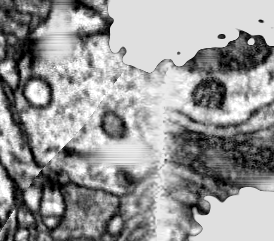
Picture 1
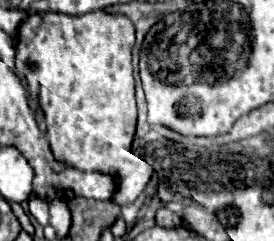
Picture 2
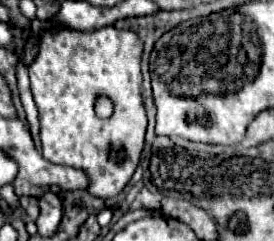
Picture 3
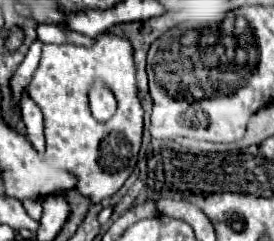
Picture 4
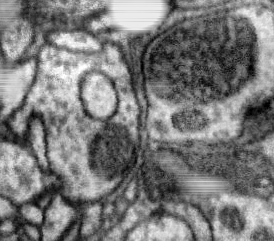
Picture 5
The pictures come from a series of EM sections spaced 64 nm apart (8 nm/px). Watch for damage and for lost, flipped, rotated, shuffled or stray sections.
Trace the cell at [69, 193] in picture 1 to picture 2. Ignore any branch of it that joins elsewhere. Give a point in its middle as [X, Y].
[90, 217]

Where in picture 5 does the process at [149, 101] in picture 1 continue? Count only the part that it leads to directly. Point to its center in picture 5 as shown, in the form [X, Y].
[56, 95]

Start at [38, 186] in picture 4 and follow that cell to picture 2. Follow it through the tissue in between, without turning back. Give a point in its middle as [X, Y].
[15, 124]

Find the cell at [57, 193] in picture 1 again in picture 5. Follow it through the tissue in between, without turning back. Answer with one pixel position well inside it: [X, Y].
[61, 215]

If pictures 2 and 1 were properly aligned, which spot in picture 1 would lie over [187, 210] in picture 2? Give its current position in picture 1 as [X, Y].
[180, 182]

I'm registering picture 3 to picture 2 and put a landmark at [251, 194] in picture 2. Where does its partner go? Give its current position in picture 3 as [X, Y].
[263, 202]

